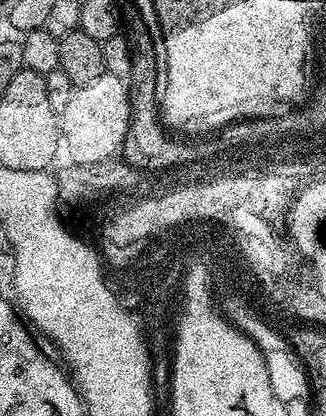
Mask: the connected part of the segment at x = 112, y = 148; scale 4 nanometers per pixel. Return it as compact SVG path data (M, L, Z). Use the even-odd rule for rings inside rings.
M104 72L87 86L75 88L72 99L68 99L68 107L64 107L60 115L60 121L60 141L66 144L71 162L81 167L94 167L102 160L113 158L121 150L130 122L127 82Z

